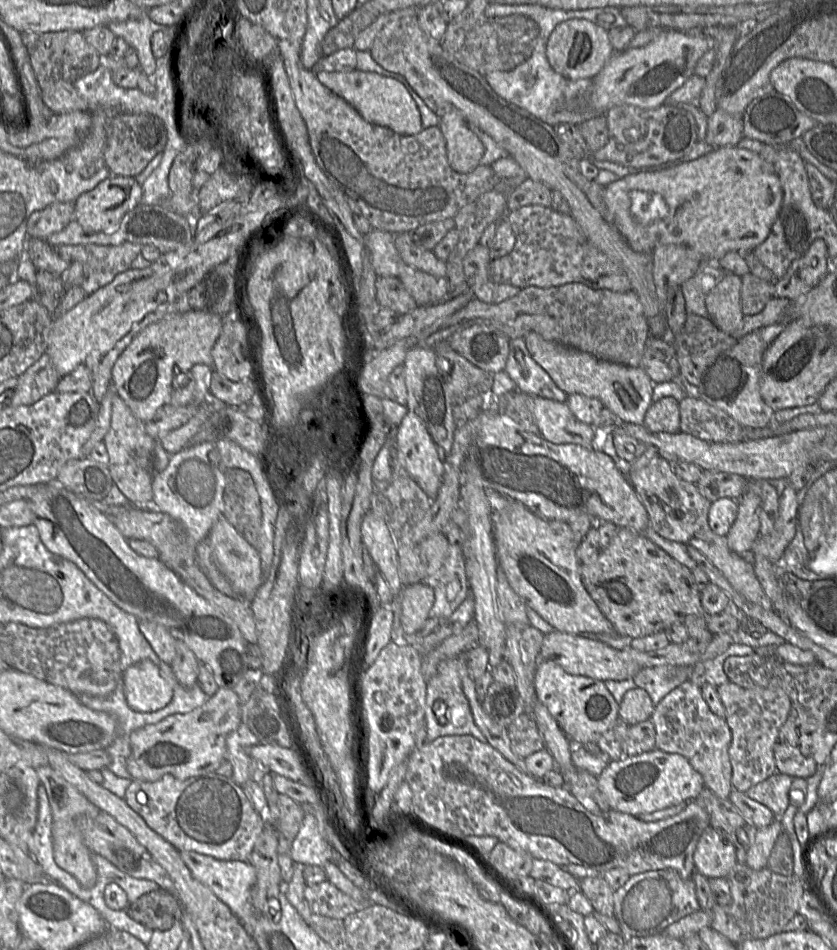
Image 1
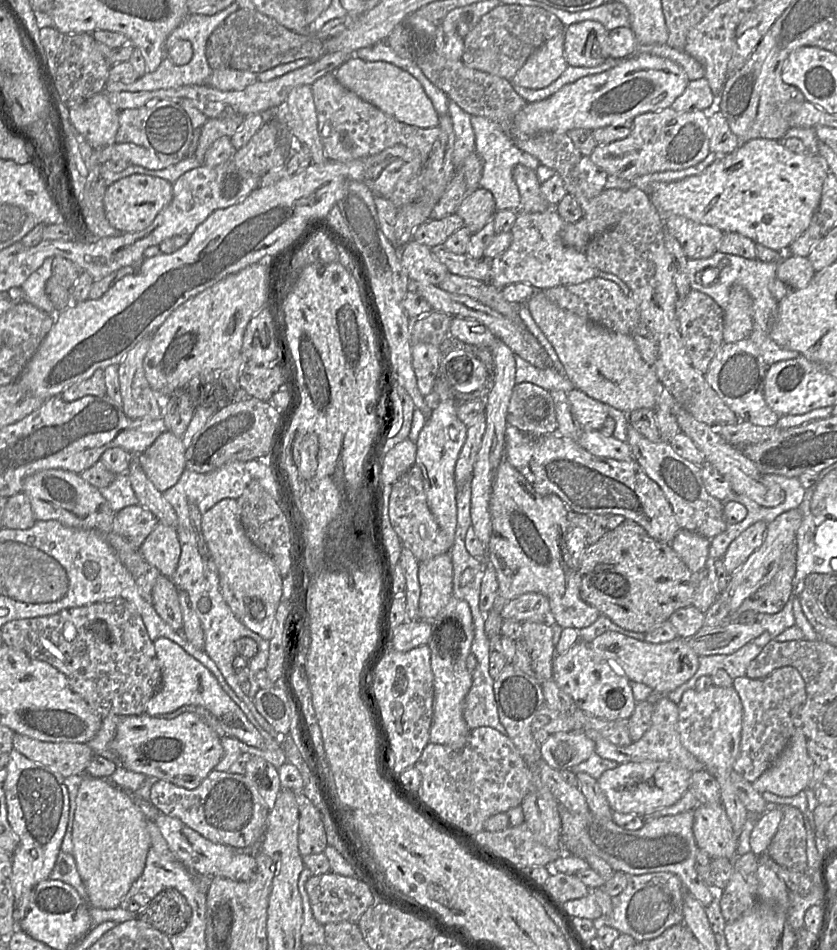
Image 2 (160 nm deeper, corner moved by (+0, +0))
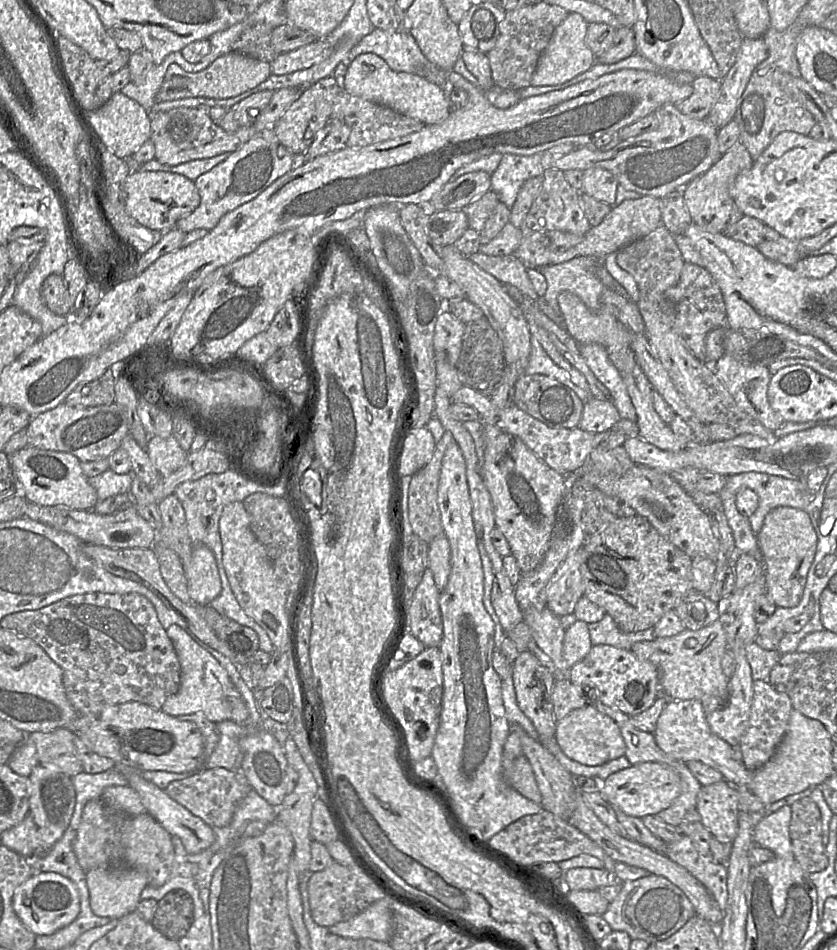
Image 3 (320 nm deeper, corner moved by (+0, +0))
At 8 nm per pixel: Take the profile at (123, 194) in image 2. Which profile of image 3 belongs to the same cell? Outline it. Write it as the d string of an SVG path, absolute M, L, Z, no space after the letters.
M132 171L124 182L125 208L141 225L161 232L174 228L176 222L191 214L200 203L194 181L165 171Z

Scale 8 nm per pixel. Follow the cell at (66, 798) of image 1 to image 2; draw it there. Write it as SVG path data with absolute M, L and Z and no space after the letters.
M85 776L79 786L75 805L72 824L72 855L85 887L88 902L95 908L118 908L132 884L144 871L150 848L150 835L147 829L148 820L135 803L131 793L107 779Z

